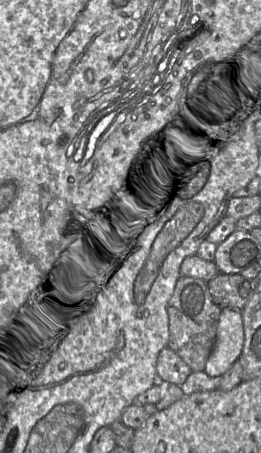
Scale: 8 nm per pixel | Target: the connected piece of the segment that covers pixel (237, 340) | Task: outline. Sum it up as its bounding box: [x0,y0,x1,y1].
[204,309,244,377]

